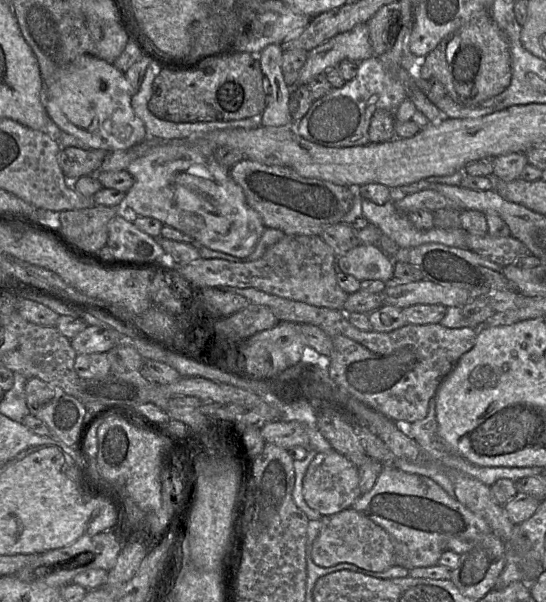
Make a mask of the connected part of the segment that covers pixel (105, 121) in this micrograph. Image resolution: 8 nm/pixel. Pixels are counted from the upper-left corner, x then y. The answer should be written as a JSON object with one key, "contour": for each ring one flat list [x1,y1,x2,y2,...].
{"contour":[[90,54,77,57,60,68,54,82,45,86,45,108,57,129,71,134,91,149,107,152,127,150,148,135,144,123,131,107,132,91,125,73]]}

